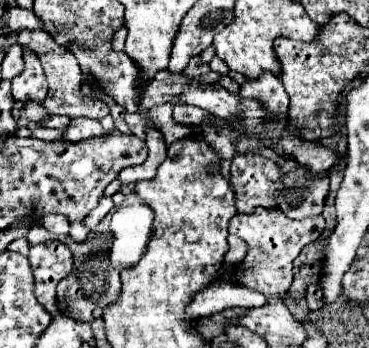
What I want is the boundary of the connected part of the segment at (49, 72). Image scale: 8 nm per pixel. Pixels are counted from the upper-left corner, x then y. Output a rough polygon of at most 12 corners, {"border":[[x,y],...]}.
{"border":[[21,30],[49,84],[43,108],[67,118],[103,118],[105,104],[81,94],[81,68],[43,30]]}

